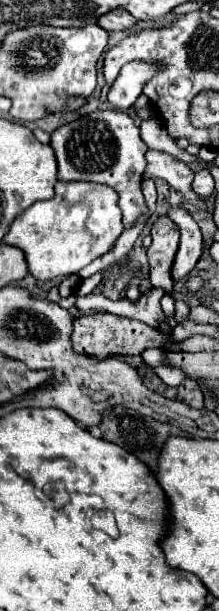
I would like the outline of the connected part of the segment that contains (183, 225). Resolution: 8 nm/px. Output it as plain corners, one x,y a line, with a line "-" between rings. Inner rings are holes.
177,207
169,213
169,217
177,223
179,231
181,231
181,241
179,241
179,251
175,253
175,267
171,267
171,279
173,283
177,283
179,279
187,277
193,267
197,265
197,261
203,255
203,239
201,239
201,231
195,223
195,219
183,209

